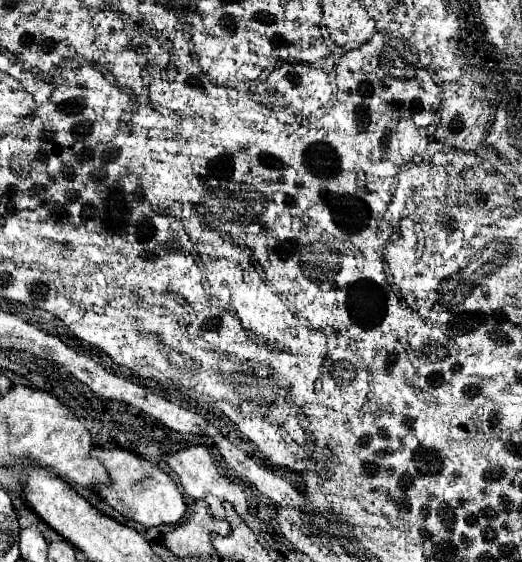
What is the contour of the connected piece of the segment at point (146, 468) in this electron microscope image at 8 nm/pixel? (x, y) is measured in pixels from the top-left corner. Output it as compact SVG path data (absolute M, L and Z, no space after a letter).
M94 449L94 455L102 461L110 475L108 485L96 485L96 493L114 507L124 519L136 521L144 527L156 527L156 525L174 525L186 515L186 503L182 499L182 493L178 491L178 485L154 463L140 459L128 449Z

